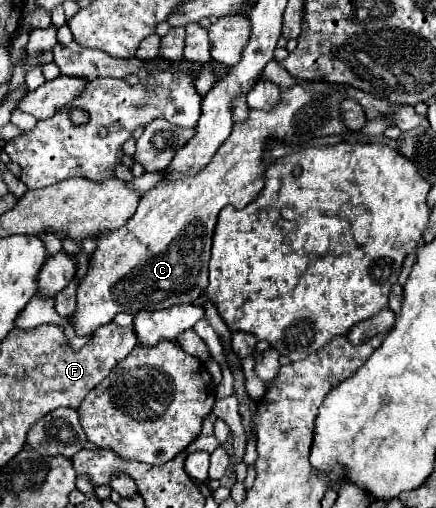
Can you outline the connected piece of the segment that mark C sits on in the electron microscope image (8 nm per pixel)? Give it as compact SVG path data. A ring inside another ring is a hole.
M317 79L317 81L311 81L311 89L305 89L303 85L293 85L289 89L281 89L281 99L277 101L275 107L271 107L269 111L263 111L263 109L249 109L249 117L243 121L243 123L235 123L233 125L233 133L229 135L229 139L217 149L217 153L213 155L211 163L205 165L199 173L191 175L191 177L181 177L181 179L163 179L157 183L157 187L149 189L147 193L143 193L141 197L141 203L135 211L135 215L121 227L121 229L115 229L115 231L99 231L97 235L93 235L93 239L97 241L97 247L89 259L89 269L85 273L85 277L81 279L79 287L77 287L77 307L75 307L75 313L71 315L71 323L75 327L75 333L79 337L83 335L91 335L95 333L101 325L109 323L117 313L139 313L141 309L147 309L147 311L157 311L157 309L165 309L165 307L171 307L171 305L179 305L179 303L193 303L199 299L199 295L203 293L203 289L207 287L207 265L209 265L209 259L211 259L211 237L213 237L213 229L215 229L215 221L217 221L217 215L219 211L225 207L225 205L235 205L237 203L237 209L243 209L247 207L265 187L265 155L267 155L267 145L269 143L283 143L283 145L305 145L313 139L321 139L321 137L343 137L349 129L345 129L345 123L343 123L343 117L341 117L341 103L347 99L345 97L345 91L343 91L345 85L335 85L335 83L329 83L325 79Z

